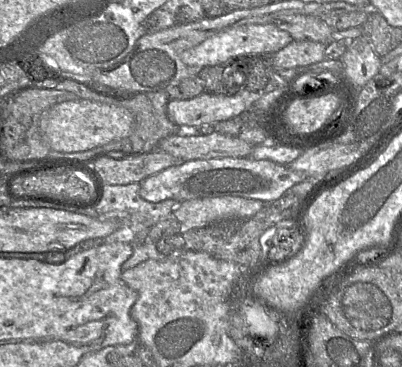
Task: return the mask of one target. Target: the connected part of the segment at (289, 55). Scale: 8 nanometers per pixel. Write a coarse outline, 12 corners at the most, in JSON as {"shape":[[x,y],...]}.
{"shape":[[293,40],[274,66],[295,68],[325,59],[325,44]]}

